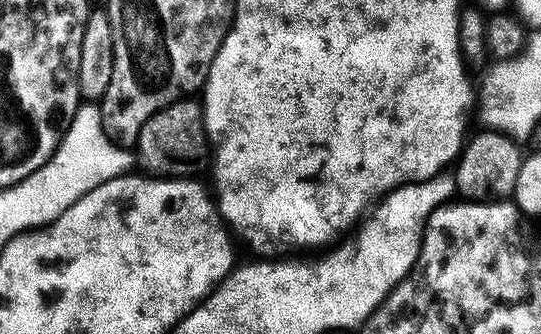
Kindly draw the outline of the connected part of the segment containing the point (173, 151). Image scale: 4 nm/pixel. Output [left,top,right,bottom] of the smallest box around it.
[136,96,212,180]

